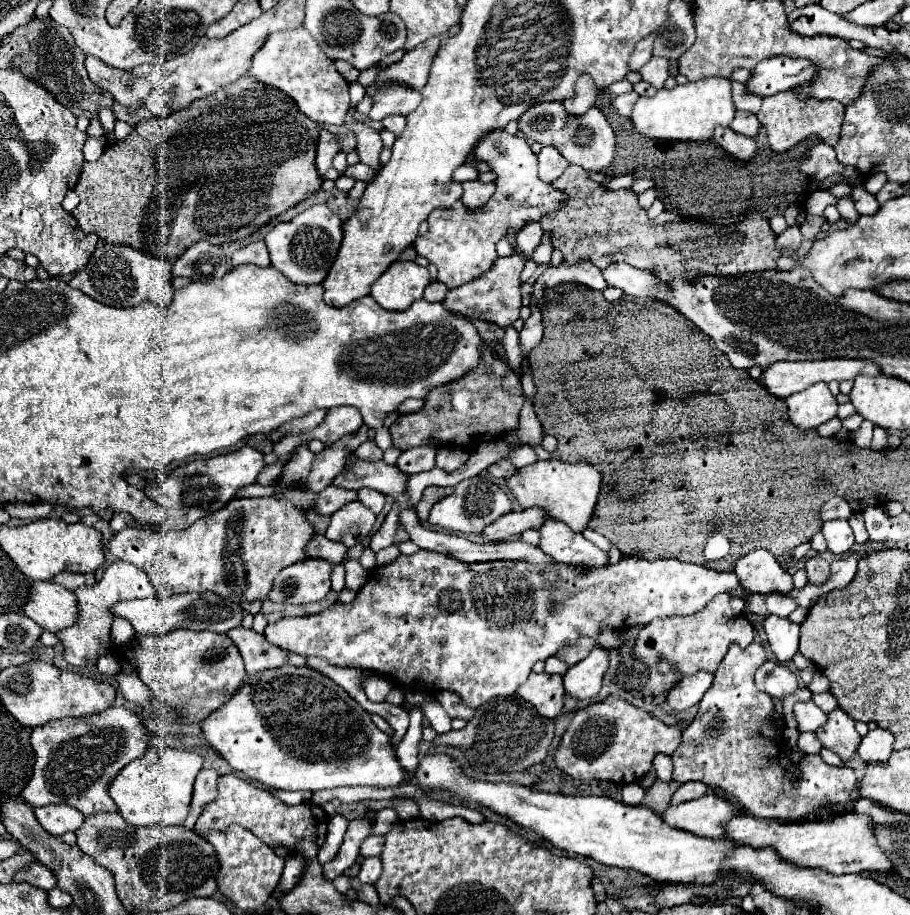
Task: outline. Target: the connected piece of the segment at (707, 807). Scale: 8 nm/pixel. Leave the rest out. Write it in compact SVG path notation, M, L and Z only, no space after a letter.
M714 793L676 807L668 807L668 811L662 813L670 827L714 839L724 839L726 823L738 815L742 813L736 805L722 797L716 797Z

